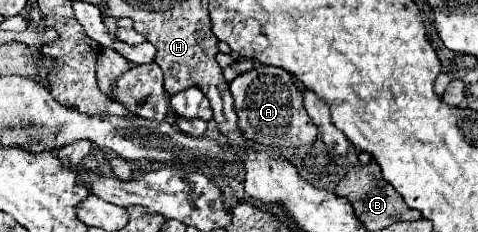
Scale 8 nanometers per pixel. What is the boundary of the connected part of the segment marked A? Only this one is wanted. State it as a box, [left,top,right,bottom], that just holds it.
[230,65,318,147]

